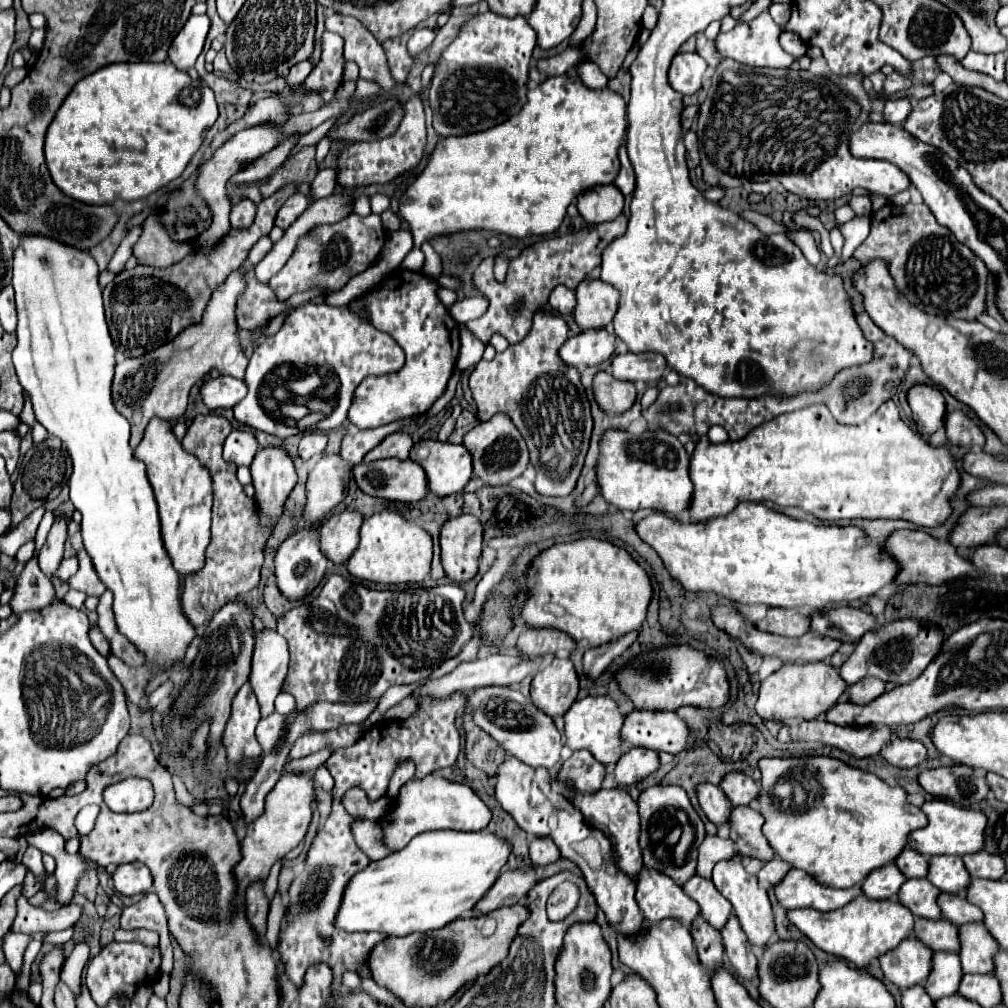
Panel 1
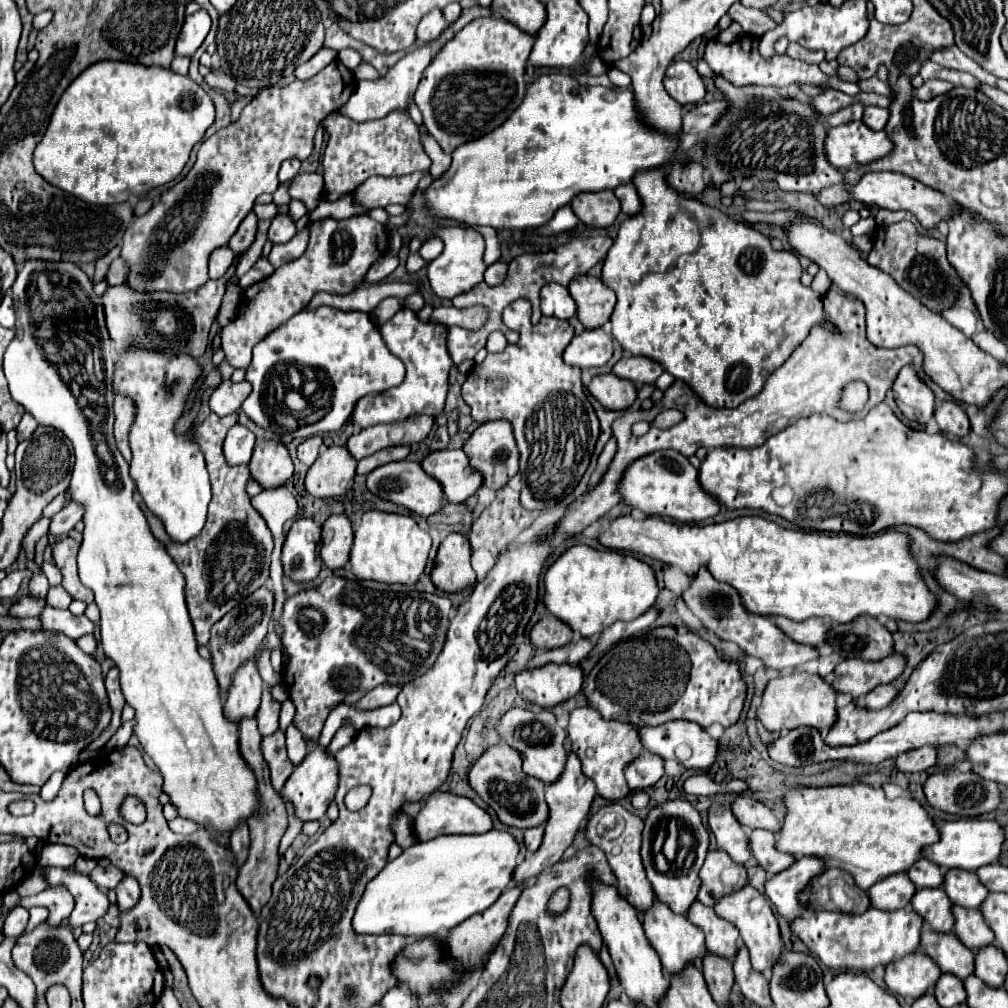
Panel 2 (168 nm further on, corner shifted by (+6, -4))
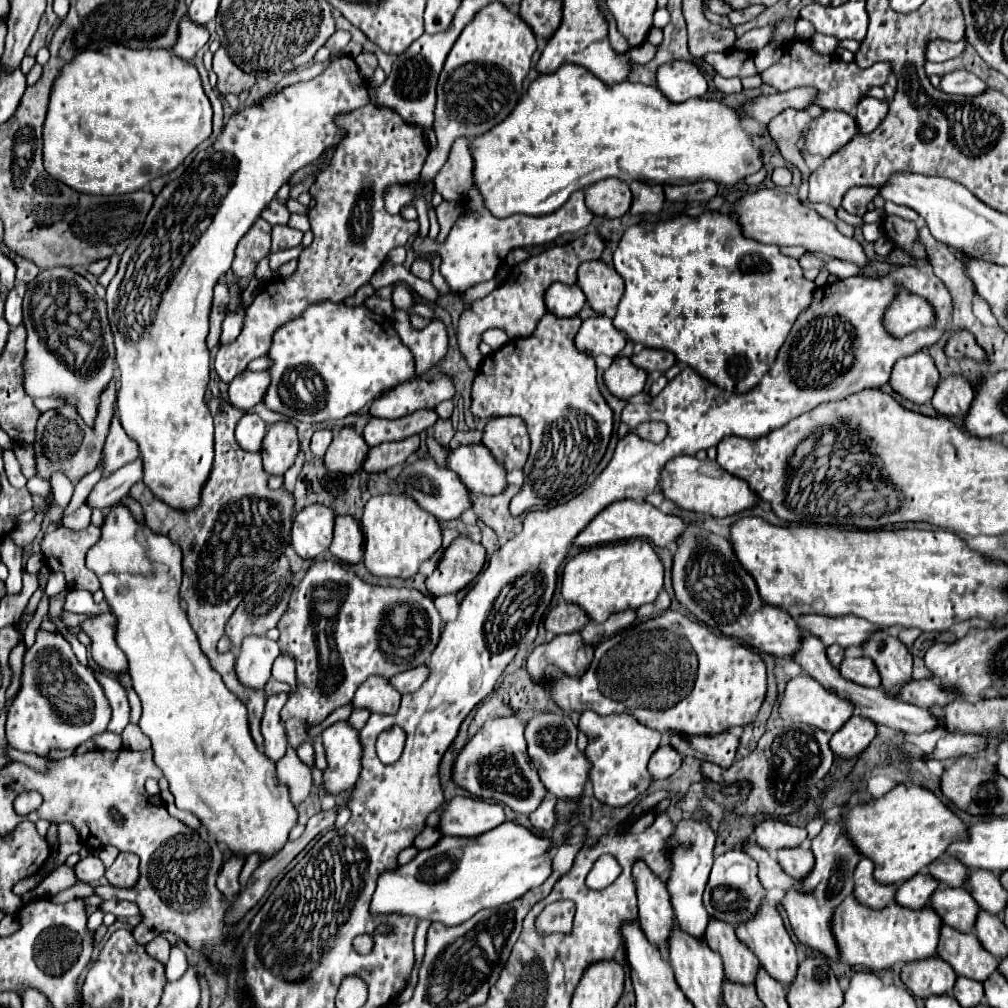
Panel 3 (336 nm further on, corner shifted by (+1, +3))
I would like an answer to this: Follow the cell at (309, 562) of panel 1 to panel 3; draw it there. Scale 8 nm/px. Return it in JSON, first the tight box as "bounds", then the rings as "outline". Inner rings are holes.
{"bounds":[290,504,334,560],"outline":[[[312,504],[294,516],[290,544],[304,560],[314,560],[332,544],[334,512],[320,504]]]}

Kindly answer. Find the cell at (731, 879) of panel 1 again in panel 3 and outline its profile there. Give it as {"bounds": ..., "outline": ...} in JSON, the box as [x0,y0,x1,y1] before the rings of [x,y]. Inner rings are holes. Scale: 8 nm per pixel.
{"bounds":[736,900,798,988],"outline":[[[764,900],[764,904],[760,904],[760,912],[756,912],[756,916],[752,916],[744,924],[738,924],[736,926],[736,936],[756,954],[756,958],[760,960],[760,966],[772,978],[784,982],[786,988],[790,986],[790,982],[796,976],[796,968],[798,968],[796,946],[794,946],[788,930],[784,928],[784,922],[780,918],[780,912],[772,904],[768,904],[768,900]]]}

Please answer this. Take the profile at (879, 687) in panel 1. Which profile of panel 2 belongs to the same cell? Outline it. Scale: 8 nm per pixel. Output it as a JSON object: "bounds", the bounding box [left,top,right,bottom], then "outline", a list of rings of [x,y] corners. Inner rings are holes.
{"bounds":[863,683,899,711],"outline":[[[891,683],[879,685],[879,687],[875,687],[875,691],[871,691],[871,695],[863,697],[863,703],[867,703],[867,707],[871,707],[873,711],[879,711],[879,709],[885,709],[887,705],[891,705],[893,699],[897,697],[897,693],[899,693],[899,689],[893,687]]]}

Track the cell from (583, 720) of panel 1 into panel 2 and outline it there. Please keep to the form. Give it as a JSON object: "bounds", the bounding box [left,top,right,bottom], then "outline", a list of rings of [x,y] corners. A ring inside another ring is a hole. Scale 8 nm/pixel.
{"bounds":[567,707,643,801],"outline":[[[579,707],[571,713],[567,735],[571,741],[571,751],[575,751],[583,763],[583,773],[593,779],[597,795],[609,801],[619,801],[631,793],[625,781],[625,767],[633,763],[643,751],[639,731],[627,723],[607,721],[591,707]]]}

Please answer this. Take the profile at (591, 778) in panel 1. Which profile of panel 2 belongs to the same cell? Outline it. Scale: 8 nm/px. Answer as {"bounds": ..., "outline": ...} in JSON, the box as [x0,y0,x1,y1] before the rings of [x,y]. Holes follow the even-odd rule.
{"bounds":[515,753,595,883],"outline":[[[569,753],[567,767],[565,767],[563,775],[559,777],[559,783],[545,787],[545,801],[547,801],[547,807],[549,807],[549,819],[545,823],[545,839],[543,839],[541,847],[515,869],[515,881],[517,883],[521,883],[523,879],[531,879],[531,877],[539,875],[547,867],[553,867],[563,857],[565,849],[573,843],[575,833],[579,831],[581,823],[587,819],[593,797],[595,797],[595,785],[591,783],[591,779],[587,779],[583,775],[579,757],[575,753]]]}

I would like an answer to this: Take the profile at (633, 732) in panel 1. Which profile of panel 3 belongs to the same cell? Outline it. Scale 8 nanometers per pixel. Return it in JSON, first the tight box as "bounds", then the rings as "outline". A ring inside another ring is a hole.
{"bounds":[670,732,738,768],"outline":[[[720,732],[720,736],[670,736],[670,744],[680,756],[694,756],[728,768],[736,758],[738,738],[730,732]]]}

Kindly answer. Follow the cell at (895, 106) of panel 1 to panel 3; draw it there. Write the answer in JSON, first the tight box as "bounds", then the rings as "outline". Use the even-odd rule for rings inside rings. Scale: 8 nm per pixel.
{"bounds":[856,96,888,134],"outline":[[[870,96],[860,100],[858,114],[856,114],[860,134],[870,134],[872,130],[876,130],[876,126],[880,124],[880,120],[884,120],[886,114],[888,114],[886,100],[878,100],[878,98],[870,98]]]}

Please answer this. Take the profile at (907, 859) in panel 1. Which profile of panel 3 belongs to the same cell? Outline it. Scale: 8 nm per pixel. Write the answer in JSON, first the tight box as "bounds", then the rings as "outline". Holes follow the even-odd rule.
{"bounds":[928,854,968,886],"outline":[[[948,854],[940,856],[940,860],[934,860],[934,864],[928,864],[928,874],[944,886],[962,886],[962,882],[966,880],[966,872],[968,868]]]}

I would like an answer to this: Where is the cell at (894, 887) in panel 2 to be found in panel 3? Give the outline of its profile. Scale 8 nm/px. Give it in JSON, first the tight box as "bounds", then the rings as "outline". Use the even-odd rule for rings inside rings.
{"bounds":[894,874,938,910],"outline":[[[916,874],[912,880],[906,880],[904,884],[898,886],[894,900],[896,900],[900,906],[918,910],[918,908],[922,908],[922,906],[928,904],[930,894],[932,894],[936,888],[938,888],[938,882],[936,882],[930,874],[926,874],[926,876],[924,876],[924,874]]]}

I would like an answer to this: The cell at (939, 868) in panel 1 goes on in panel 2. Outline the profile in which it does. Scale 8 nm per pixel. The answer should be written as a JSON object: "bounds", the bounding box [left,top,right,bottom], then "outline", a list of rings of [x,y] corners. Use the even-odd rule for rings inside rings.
{"bounds":[943,871,989,909],"outline":[[[947,871],[943,891],[955,905],[967,909],[979,909],[985,897],[989,895],[987,887],[979,883],[975,871]]]}

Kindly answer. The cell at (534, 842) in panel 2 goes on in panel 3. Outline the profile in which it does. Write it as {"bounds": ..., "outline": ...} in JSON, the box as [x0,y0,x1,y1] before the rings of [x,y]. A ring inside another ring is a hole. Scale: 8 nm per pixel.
{"bounds":[530,794,556,832],"outline":[[[548,794],[544,798],[544,802],[540,804],[540,808],[536,812],[530,814],[530,822],[536,830],[540,832],[548,832],[554,828],[554,804],[556,804],[556,798],[550,798],[552,794]]]}

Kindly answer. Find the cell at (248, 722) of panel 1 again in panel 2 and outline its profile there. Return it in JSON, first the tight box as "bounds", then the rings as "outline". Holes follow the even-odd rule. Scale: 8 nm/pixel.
{"bounds":[225,655,263,721],"outline":[[[257,655],[245,661],[227,689],[225,701],[225,715],[227,719],[239,721],[243,717],[253,717],[257,713],[259,701],[263,693],[263,679],[257,671]]]}

